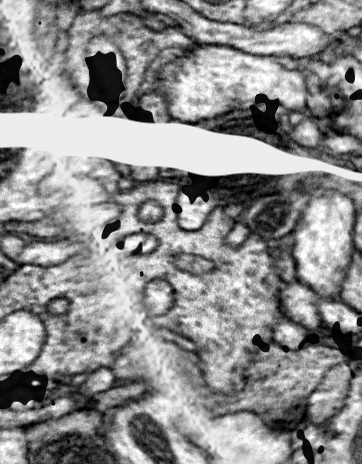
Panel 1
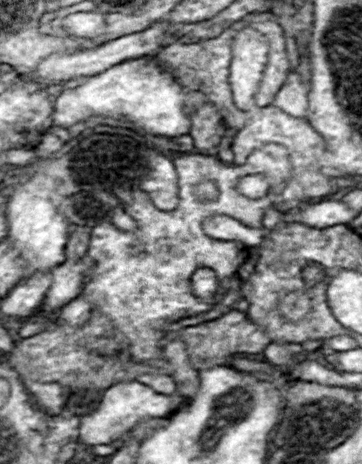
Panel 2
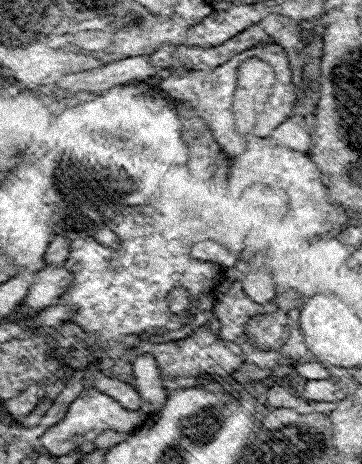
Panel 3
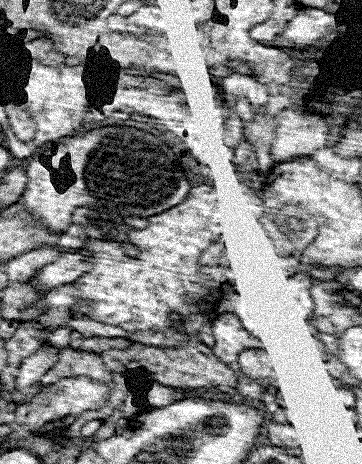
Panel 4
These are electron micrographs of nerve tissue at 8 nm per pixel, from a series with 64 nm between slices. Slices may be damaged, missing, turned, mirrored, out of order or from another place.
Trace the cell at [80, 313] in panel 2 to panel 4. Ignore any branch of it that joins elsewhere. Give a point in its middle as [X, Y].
[64, 296]

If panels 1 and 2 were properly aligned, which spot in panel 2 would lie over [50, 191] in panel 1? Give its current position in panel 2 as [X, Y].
[312, 148]

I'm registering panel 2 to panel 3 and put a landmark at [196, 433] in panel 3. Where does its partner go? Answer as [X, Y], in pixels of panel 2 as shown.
[231, 412]

